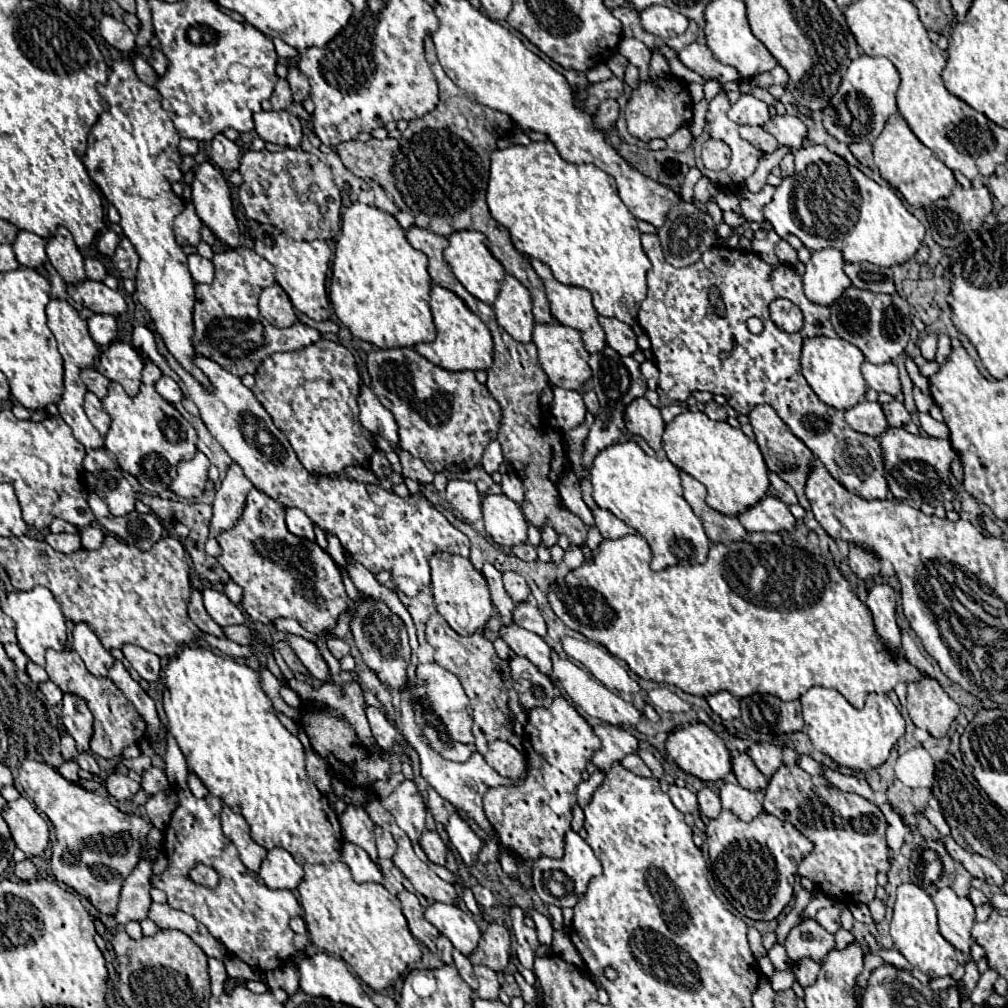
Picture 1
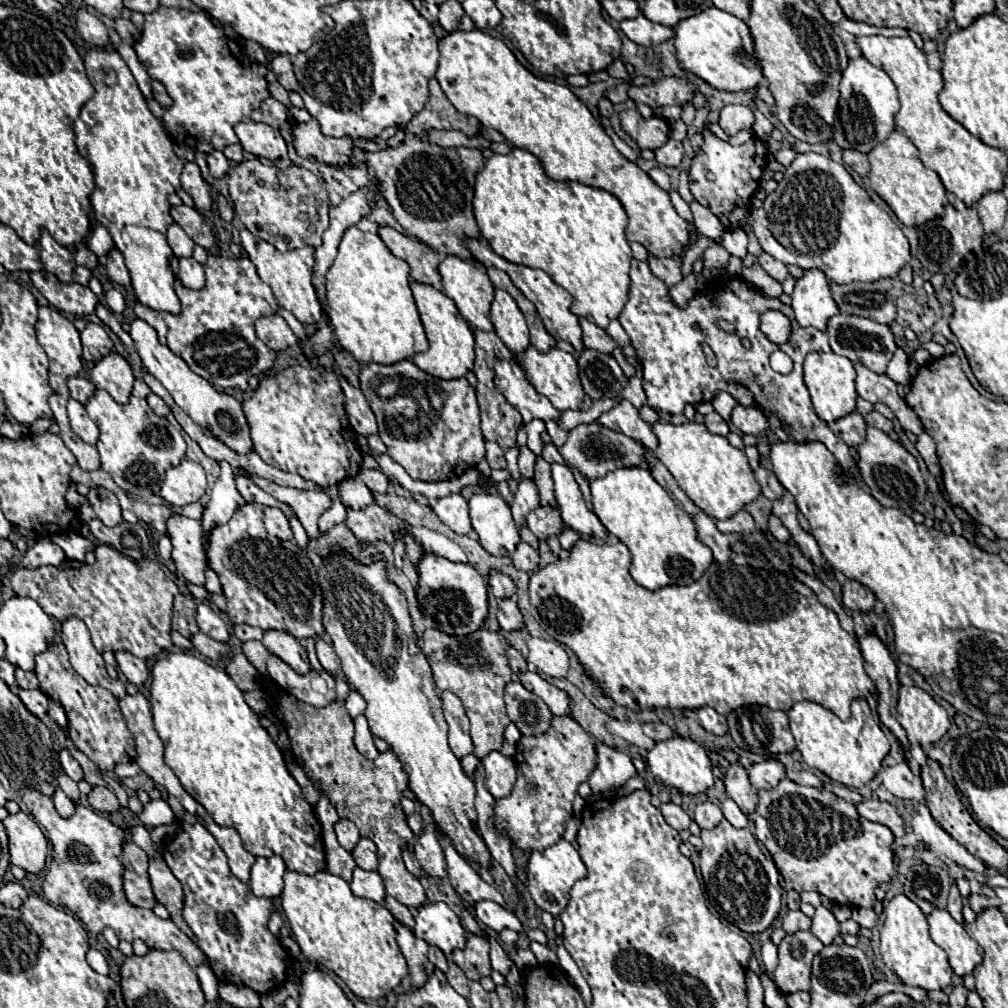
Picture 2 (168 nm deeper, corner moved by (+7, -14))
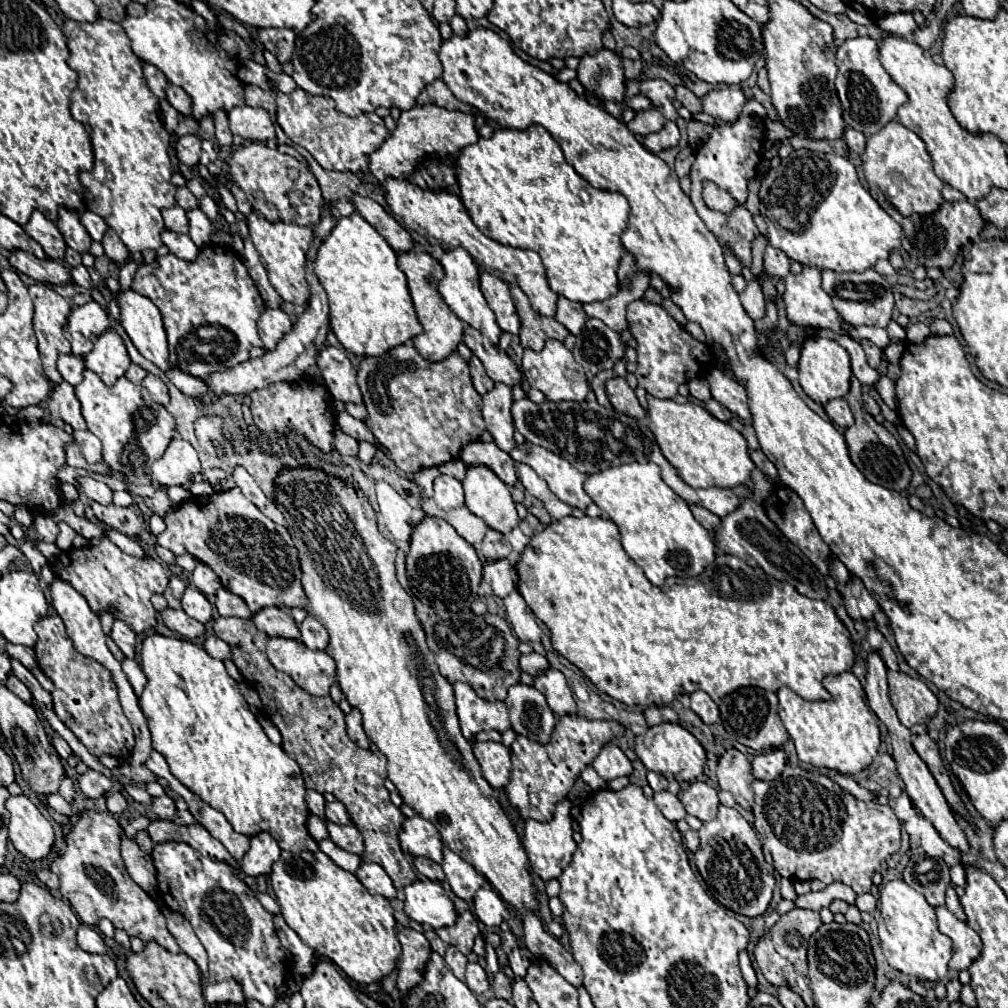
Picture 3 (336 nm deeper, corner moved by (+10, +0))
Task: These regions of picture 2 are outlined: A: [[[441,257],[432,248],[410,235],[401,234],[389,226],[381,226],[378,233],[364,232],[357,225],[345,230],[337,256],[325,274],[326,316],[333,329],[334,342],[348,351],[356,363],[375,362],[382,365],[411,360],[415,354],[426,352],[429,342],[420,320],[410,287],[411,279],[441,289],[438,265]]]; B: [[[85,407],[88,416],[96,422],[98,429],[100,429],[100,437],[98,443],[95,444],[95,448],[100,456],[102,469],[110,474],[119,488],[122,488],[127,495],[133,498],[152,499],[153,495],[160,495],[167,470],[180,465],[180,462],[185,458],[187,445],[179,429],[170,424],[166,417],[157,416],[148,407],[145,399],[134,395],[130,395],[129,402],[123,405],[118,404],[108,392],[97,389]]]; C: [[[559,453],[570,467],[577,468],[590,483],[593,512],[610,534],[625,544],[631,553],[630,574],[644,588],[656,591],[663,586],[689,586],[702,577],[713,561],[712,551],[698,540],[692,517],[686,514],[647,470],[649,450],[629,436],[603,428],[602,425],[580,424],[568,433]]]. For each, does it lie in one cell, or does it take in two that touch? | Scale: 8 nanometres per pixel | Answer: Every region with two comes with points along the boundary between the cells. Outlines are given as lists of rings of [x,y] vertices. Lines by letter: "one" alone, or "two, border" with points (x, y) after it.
A: two, border (378, 233), (383, 243), (409, 265), (411, 278)
B: one
C: two, border (646, 469), (637, 465), (617, 467), (612, 471), (608, 471), (603, 476), (589, 481)

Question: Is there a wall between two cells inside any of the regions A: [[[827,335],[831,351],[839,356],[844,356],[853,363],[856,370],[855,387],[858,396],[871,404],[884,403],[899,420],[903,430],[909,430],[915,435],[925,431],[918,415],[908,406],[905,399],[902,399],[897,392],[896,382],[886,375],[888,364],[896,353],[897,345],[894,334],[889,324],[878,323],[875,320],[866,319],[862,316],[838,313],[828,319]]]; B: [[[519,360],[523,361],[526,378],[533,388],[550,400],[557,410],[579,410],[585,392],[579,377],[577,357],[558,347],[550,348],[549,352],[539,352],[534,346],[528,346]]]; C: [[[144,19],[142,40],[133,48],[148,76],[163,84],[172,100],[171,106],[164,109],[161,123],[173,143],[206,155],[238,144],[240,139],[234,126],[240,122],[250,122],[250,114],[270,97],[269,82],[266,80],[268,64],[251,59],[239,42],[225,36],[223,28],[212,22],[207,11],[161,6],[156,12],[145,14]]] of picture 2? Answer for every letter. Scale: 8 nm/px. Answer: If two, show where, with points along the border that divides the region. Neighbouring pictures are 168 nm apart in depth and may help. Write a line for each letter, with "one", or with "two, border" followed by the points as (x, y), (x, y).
A: two, border (853, 364), (859, 361), (877, 373), (884, 373)
B: one
C: one

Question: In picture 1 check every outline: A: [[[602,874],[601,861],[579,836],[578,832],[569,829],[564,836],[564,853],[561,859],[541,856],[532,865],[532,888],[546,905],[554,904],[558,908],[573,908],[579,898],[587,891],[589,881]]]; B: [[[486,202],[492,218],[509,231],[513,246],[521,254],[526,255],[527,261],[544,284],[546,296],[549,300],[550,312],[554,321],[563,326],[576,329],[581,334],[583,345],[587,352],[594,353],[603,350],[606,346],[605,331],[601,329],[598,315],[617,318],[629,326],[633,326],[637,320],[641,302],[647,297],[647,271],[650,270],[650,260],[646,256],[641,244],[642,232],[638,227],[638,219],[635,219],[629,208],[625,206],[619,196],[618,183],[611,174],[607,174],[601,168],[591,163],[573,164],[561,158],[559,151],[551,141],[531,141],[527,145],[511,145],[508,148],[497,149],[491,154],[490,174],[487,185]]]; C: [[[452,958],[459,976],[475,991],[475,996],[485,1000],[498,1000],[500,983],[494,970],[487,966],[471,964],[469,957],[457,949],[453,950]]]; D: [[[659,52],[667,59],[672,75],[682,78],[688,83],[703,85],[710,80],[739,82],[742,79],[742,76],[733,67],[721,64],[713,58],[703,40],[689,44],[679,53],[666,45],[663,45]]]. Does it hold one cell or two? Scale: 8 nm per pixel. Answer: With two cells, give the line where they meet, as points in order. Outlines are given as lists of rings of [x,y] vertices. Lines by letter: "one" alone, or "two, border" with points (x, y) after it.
A: one
B: two, border (526, 256), (540, 259), (563, 283), (584, 287), (598, 314)
C: two, border (474, 965), (473, 973), (477, 980), (475, 992)
D: two, border (677, 53), (676, 57), (687, 68), (701, 75), (706, 80)

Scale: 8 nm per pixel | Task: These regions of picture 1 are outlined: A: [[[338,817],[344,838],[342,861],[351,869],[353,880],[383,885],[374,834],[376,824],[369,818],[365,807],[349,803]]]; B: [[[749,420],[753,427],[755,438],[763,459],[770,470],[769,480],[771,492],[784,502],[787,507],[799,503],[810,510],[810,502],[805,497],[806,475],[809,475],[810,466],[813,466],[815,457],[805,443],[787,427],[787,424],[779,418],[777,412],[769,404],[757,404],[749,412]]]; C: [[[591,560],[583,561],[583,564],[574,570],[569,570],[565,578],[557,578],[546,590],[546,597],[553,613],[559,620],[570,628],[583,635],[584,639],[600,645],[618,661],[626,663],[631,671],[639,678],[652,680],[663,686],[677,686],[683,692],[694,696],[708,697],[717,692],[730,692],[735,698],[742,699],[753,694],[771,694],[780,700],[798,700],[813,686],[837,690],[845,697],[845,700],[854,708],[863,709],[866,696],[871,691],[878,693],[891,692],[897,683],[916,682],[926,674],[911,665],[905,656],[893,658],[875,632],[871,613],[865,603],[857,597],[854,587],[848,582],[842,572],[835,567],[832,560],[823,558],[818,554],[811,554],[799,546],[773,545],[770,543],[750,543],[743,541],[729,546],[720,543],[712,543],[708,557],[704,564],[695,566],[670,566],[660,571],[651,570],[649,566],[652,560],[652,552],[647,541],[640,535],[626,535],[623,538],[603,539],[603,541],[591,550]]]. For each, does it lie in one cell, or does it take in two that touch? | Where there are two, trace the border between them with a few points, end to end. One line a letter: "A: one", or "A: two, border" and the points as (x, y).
A: two, border (344, 841), (356, 843), (377, 863)
B: two, border (770, 471), (774, 471), (794, 491), (798, 502)
C: one

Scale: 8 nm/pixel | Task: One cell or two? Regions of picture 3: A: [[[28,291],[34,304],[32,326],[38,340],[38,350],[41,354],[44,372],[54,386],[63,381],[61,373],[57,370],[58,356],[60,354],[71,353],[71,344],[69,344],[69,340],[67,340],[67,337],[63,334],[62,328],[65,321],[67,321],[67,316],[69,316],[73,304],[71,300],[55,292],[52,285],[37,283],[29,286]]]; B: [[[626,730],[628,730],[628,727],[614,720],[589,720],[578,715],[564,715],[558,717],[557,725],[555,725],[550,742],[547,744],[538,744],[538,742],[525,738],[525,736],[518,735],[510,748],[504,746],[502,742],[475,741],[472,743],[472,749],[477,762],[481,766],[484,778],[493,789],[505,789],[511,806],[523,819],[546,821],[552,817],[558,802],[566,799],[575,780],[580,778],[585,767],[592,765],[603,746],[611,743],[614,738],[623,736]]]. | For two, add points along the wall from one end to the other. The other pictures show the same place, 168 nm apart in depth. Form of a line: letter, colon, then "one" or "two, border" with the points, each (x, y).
A: one
B: two, border (510, 748), (510, 778), (504, 788)

